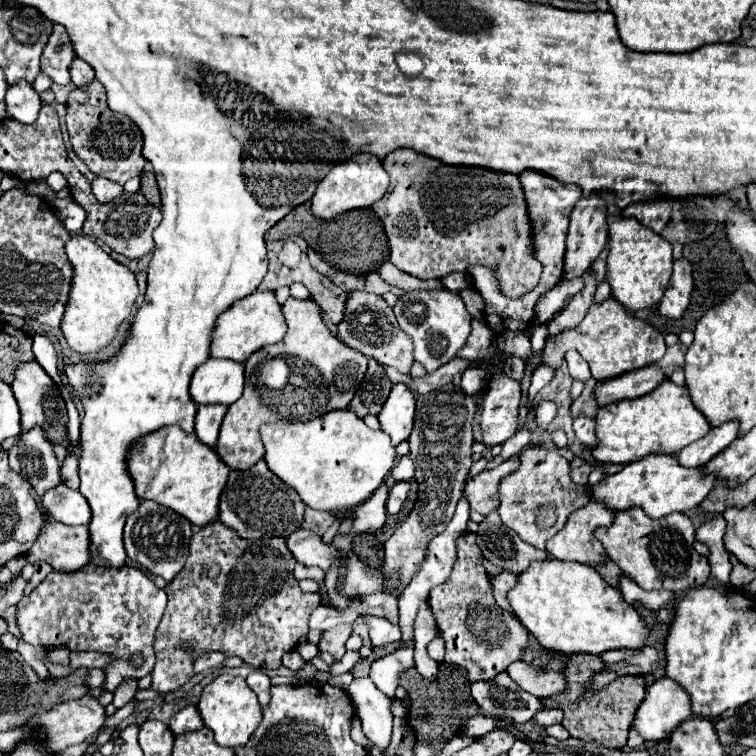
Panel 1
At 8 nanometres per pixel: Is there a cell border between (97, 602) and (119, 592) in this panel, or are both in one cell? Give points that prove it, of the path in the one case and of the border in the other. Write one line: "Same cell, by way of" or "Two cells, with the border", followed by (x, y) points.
Same cell, by way of (106, 593)

